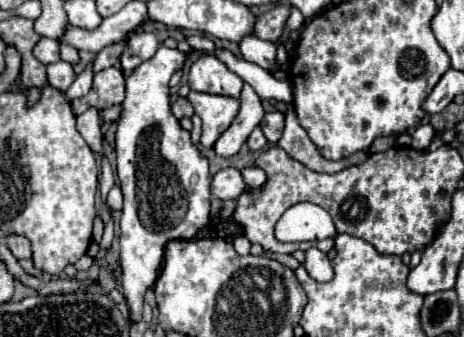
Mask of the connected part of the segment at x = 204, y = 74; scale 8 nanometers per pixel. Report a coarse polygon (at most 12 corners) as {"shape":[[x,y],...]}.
{"shape":[[214,54],[190,66],[198,92],[238,96],[244,82]]}

